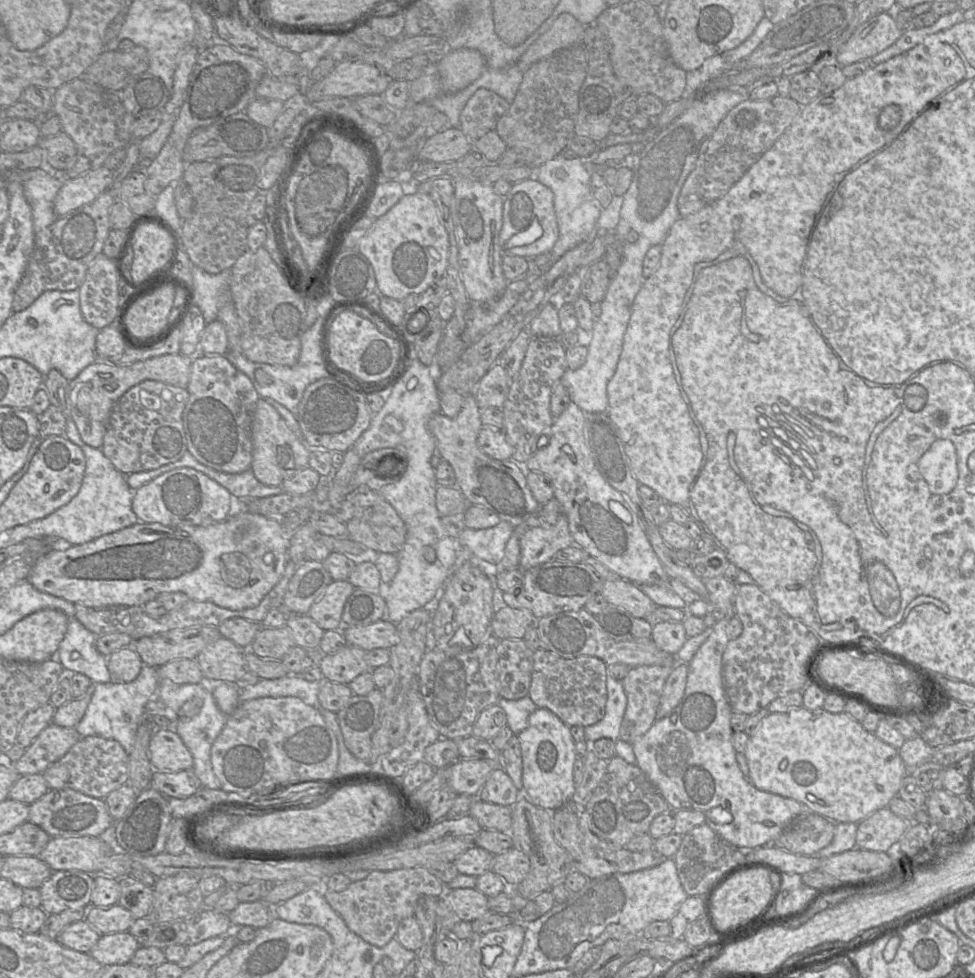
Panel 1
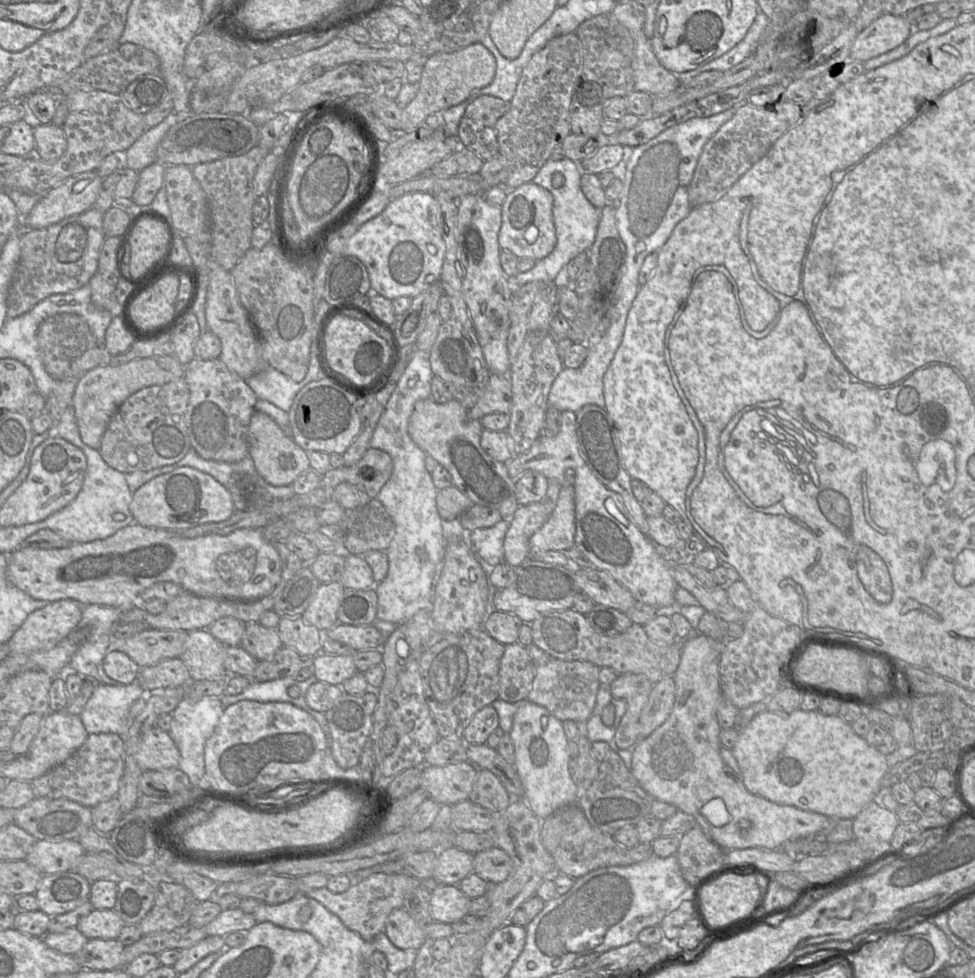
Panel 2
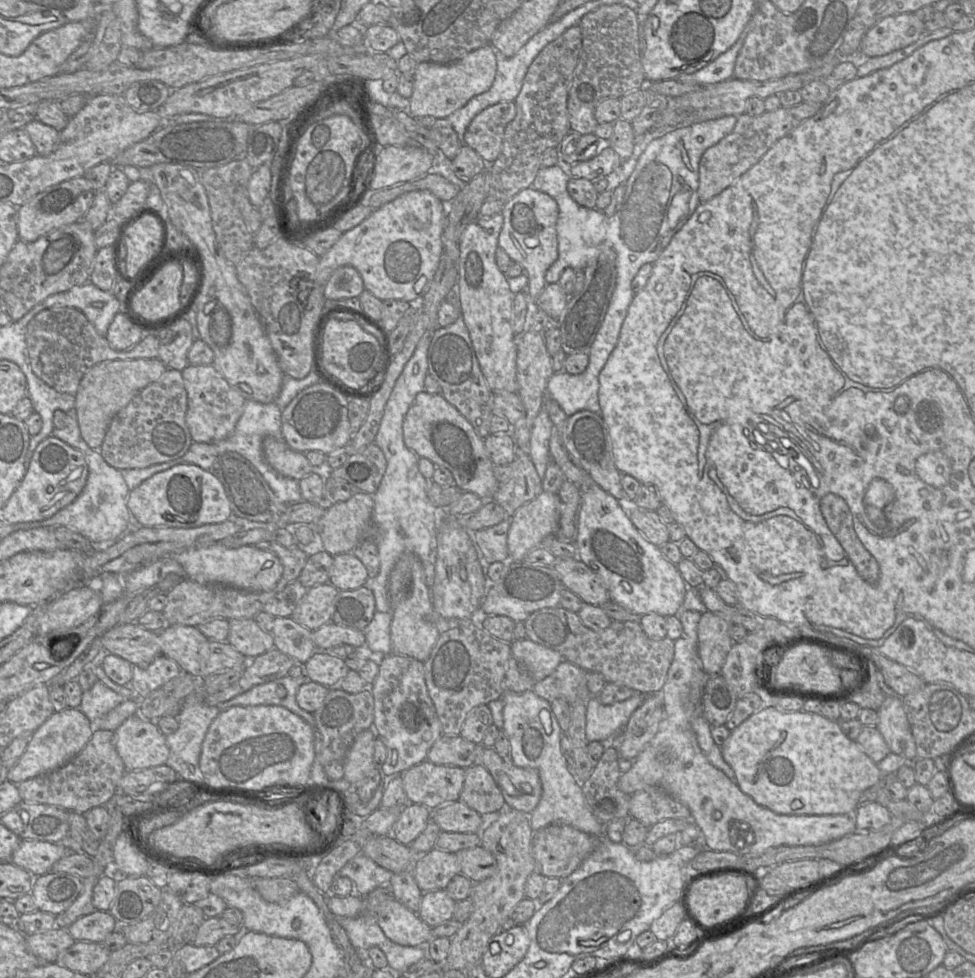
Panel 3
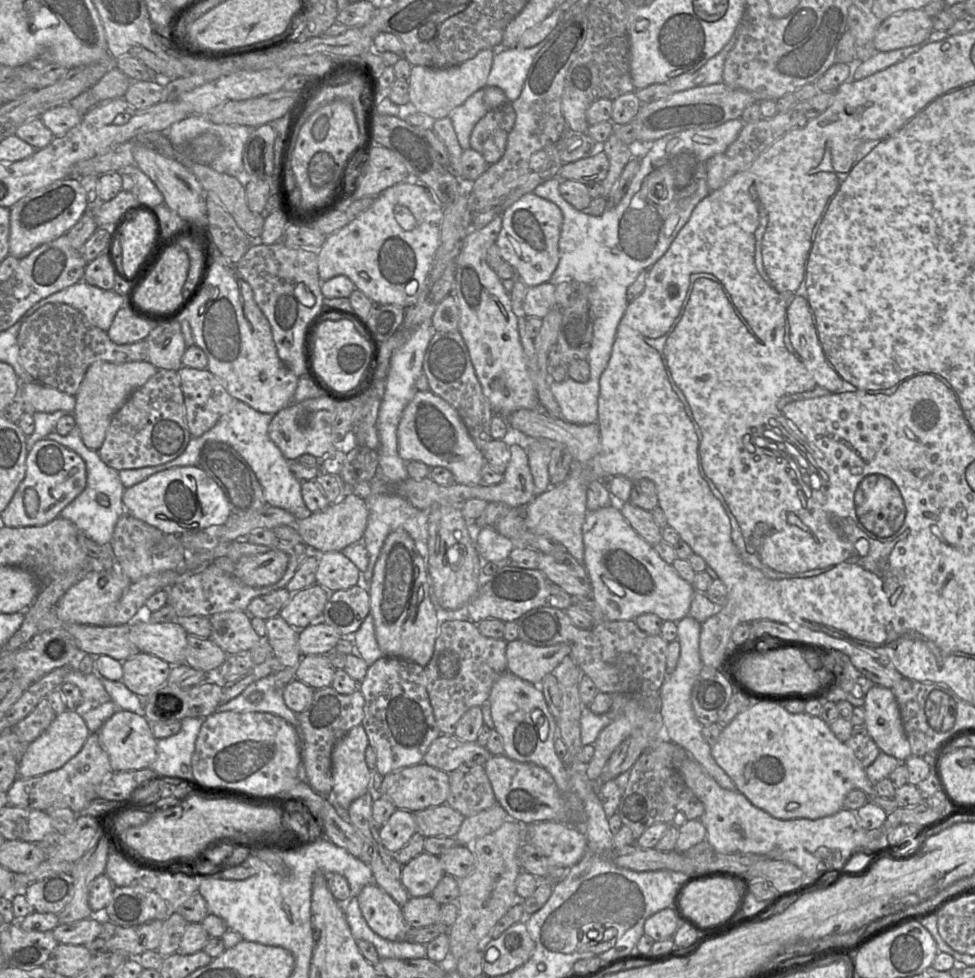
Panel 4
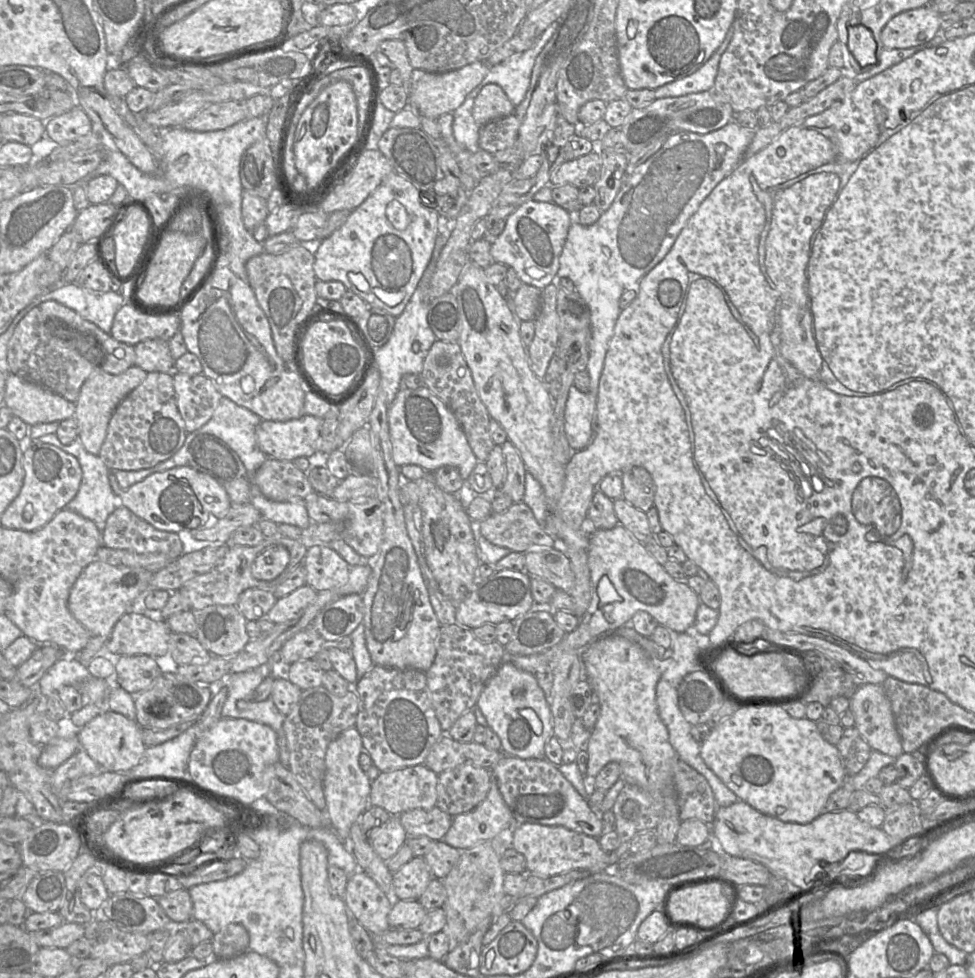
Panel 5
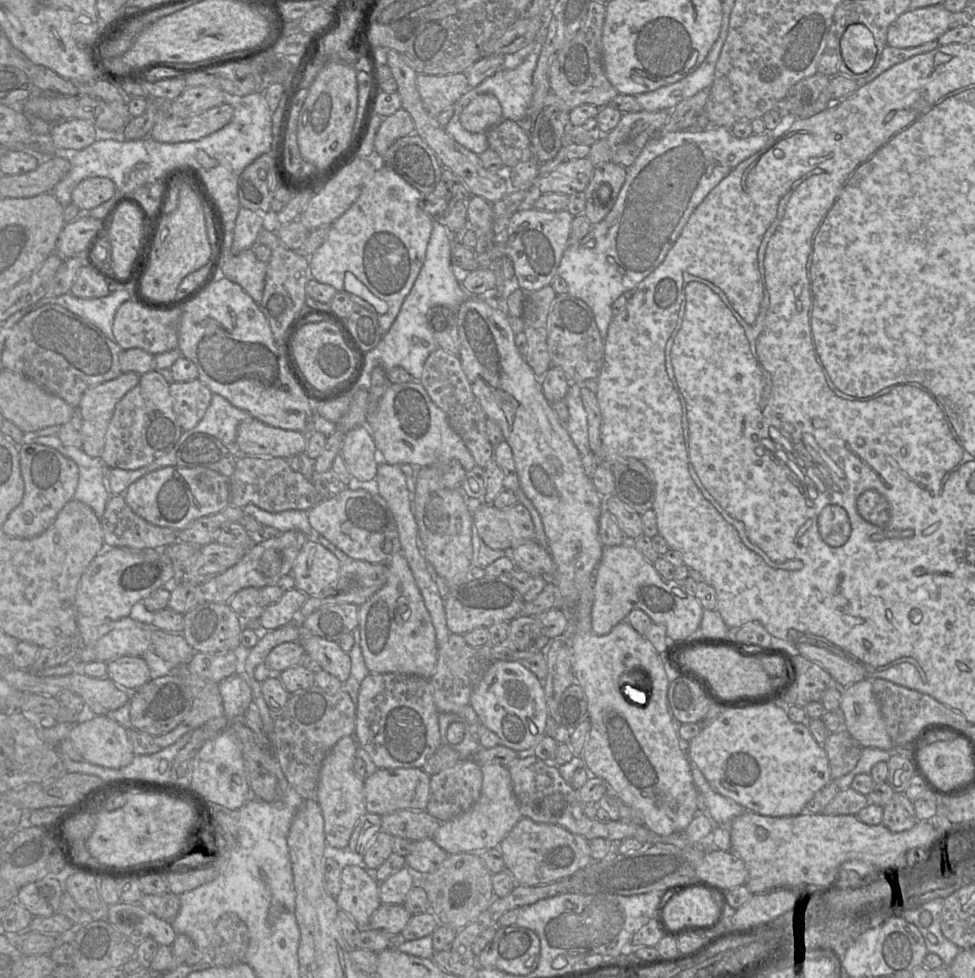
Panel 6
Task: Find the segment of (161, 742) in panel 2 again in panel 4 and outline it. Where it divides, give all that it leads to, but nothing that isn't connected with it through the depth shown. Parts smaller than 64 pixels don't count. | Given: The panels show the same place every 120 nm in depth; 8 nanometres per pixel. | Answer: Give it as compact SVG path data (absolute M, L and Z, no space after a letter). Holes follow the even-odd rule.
M119 710L97 731L100 744L107 753L113 771L150 768L157 758L157 739L151 731L151 723L142 712Z

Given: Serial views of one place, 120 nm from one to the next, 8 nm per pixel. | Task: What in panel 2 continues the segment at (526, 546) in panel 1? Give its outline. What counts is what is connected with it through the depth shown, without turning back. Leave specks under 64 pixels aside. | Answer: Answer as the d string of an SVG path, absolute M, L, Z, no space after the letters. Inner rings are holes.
M562 486L556 508L529 540L530 557L538 560L547 551L567 551L575 545L575 489Z

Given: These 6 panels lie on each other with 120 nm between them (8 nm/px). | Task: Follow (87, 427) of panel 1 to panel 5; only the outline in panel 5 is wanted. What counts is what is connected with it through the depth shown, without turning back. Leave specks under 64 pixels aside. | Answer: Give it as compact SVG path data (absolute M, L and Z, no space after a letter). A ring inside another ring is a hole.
M133 365L125 372L112 375L106 372L92 374L82 385L79 397L75 402L76 411L74 418L79 427L78 440L86 451L98 455L107 435L110 419L120 402L139 386L147 377L147 372Z

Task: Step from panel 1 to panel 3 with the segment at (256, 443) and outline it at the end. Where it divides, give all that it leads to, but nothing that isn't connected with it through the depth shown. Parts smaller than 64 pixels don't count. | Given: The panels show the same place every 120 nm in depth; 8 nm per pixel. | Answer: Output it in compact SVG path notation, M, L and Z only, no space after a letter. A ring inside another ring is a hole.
M272 436L264 438L263 453L268 464L284 477L300 480L316 470L305 453L291 449L285 441L278 441Z

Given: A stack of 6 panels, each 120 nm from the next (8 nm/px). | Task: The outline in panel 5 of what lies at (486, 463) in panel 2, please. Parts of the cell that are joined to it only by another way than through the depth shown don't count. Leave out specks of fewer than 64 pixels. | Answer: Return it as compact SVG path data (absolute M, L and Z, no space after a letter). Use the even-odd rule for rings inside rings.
M425 386L398 391L388 408L388 424L392 456L398 467L414 464L434 473L442 466L452 466L466 481L478 463L454 414Z

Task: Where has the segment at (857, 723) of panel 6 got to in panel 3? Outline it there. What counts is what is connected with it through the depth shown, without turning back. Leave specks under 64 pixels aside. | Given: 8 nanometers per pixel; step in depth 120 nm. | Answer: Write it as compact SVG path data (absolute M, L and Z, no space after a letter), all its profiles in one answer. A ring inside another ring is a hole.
M888 696L877 713L879 717L877 729L890 751L908 761L915 761L917 759L916 744L901 697Z

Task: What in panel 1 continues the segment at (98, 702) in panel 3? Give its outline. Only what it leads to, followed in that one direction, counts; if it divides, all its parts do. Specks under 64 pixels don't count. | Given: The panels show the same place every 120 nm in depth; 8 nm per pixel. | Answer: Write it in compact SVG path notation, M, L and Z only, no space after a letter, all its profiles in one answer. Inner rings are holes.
M143 665L139 675L131 682L110 681L95 683L89 705L75 727L82 737L101 736L118 741L129 755L139 725L148 721L145 705L156 697L159 687L158 667Z

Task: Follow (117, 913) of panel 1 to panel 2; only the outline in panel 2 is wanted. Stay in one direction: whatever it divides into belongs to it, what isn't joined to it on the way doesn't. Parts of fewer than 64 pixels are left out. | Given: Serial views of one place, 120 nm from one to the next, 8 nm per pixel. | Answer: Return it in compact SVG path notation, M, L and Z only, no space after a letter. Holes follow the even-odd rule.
M93 909L77 924L88 939L117 939L125 923L114 909Z

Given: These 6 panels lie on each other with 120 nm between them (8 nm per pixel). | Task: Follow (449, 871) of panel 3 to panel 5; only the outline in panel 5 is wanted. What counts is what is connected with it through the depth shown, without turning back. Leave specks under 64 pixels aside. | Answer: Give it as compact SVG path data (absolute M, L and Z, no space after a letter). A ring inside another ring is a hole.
M413 857L393 873L393 900L418 900L432 878L424 857Z

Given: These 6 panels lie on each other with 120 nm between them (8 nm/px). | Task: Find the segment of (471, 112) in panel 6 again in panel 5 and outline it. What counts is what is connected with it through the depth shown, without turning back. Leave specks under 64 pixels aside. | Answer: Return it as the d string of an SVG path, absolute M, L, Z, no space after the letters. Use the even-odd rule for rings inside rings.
M491 83L485 85L475 98L472 115L475 122L482 126L514 113L514 108L503 89Z

